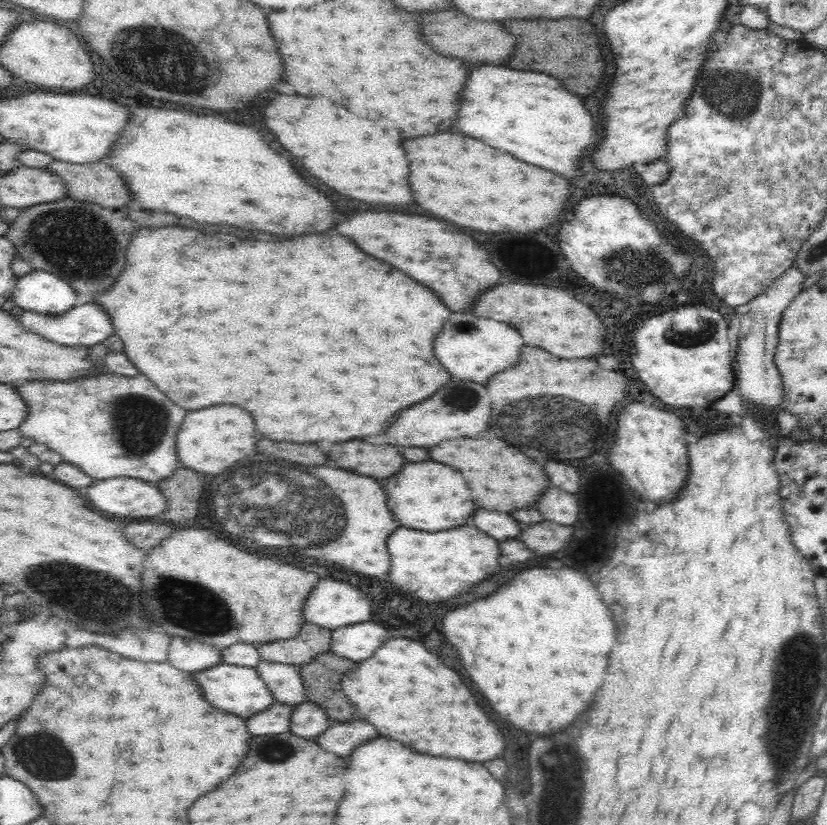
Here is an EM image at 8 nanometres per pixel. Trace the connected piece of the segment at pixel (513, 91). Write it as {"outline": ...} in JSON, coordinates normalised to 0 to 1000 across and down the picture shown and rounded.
{"outline":[[[590,78],[566,87],[549,150],[573,170],[583,170],[631,196],[667,206],[677,213],[696,213],[704,189],[721,170],[718,145],[704,131],[704,124],[672,102],[667,92]]]}

